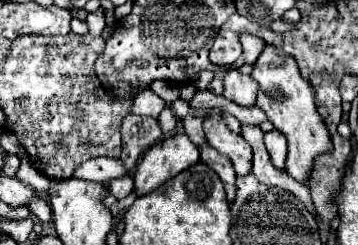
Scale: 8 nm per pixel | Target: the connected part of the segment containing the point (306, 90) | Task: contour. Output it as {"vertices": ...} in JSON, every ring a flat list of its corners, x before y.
{"vertices":[[267,45,253,64,251,76,259,82,257,106,267,114,273,126,281,130,289,140,289,156,285,162,287,174,299,180,301,184,307,184,313,172,313,160,321,154,331,152,333,144,329,138,329,130,317,112,311,84,305,78,301,78,295,60,289,56,282,58,283,56,281,49]]}

